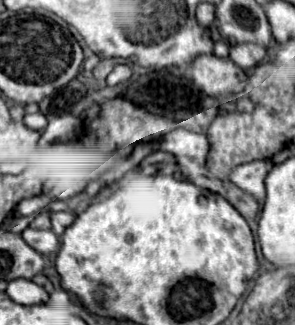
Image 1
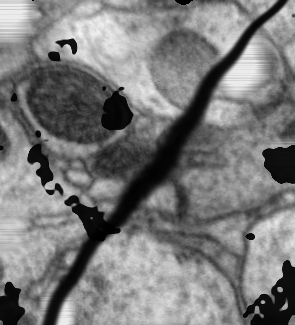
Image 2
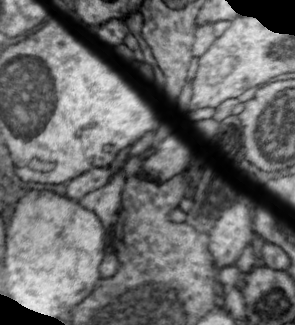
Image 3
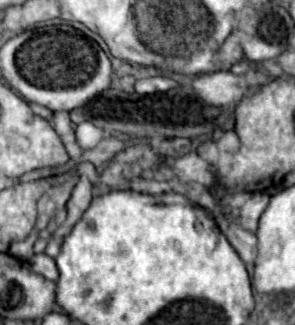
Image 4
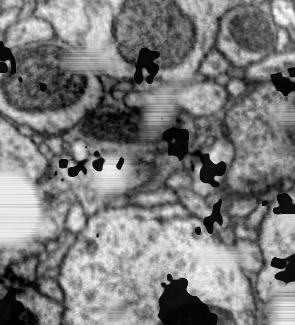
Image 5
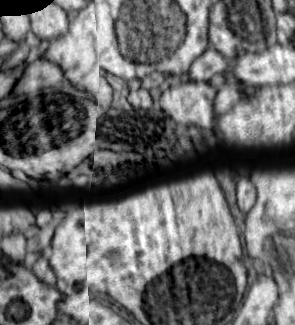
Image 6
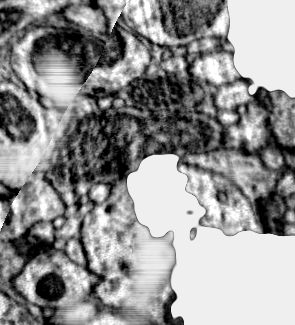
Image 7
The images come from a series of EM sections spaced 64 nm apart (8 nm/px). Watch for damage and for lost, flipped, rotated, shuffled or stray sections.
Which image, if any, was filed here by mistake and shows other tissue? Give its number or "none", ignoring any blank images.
none

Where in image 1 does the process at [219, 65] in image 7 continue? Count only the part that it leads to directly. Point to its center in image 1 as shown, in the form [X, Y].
[220, 77]

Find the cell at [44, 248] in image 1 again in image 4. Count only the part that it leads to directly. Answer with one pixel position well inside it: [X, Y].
[41, 264]

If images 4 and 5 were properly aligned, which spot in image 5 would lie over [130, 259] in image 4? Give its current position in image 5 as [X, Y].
[132, 275]

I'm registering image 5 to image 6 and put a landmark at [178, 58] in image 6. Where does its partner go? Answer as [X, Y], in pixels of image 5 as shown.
[182, 62]

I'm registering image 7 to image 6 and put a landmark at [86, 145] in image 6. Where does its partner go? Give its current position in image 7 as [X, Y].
[124, 74]

